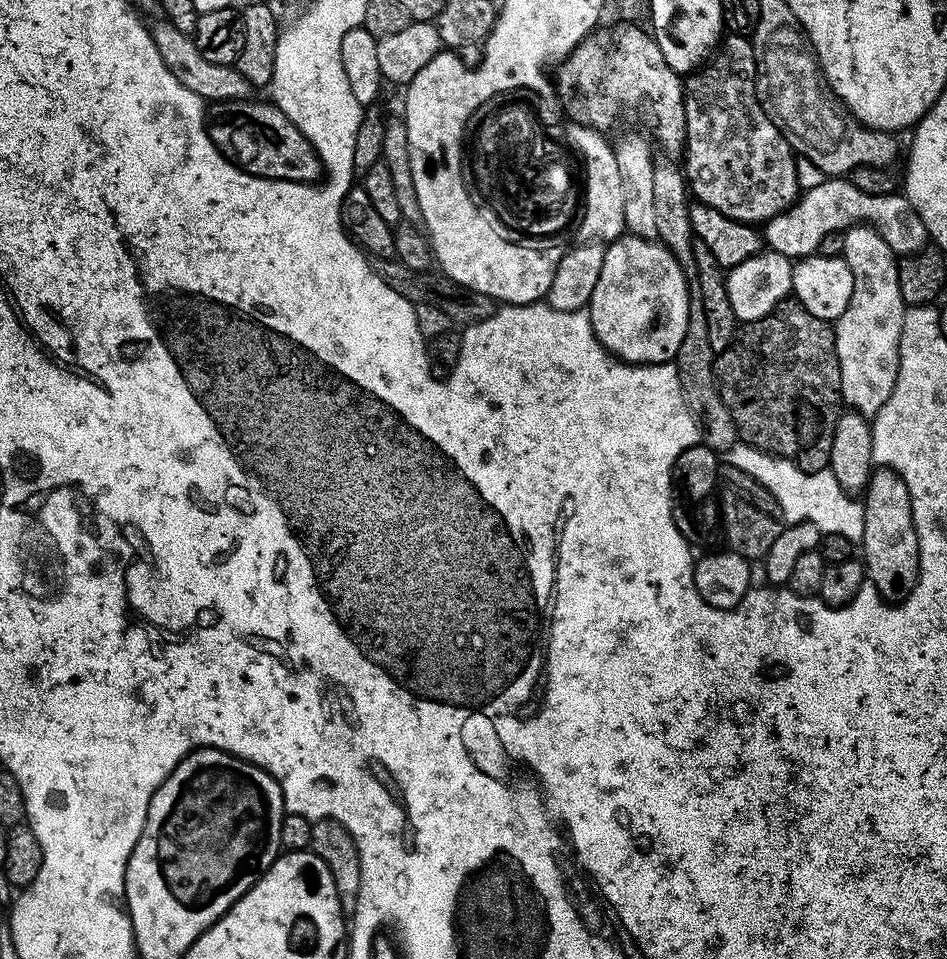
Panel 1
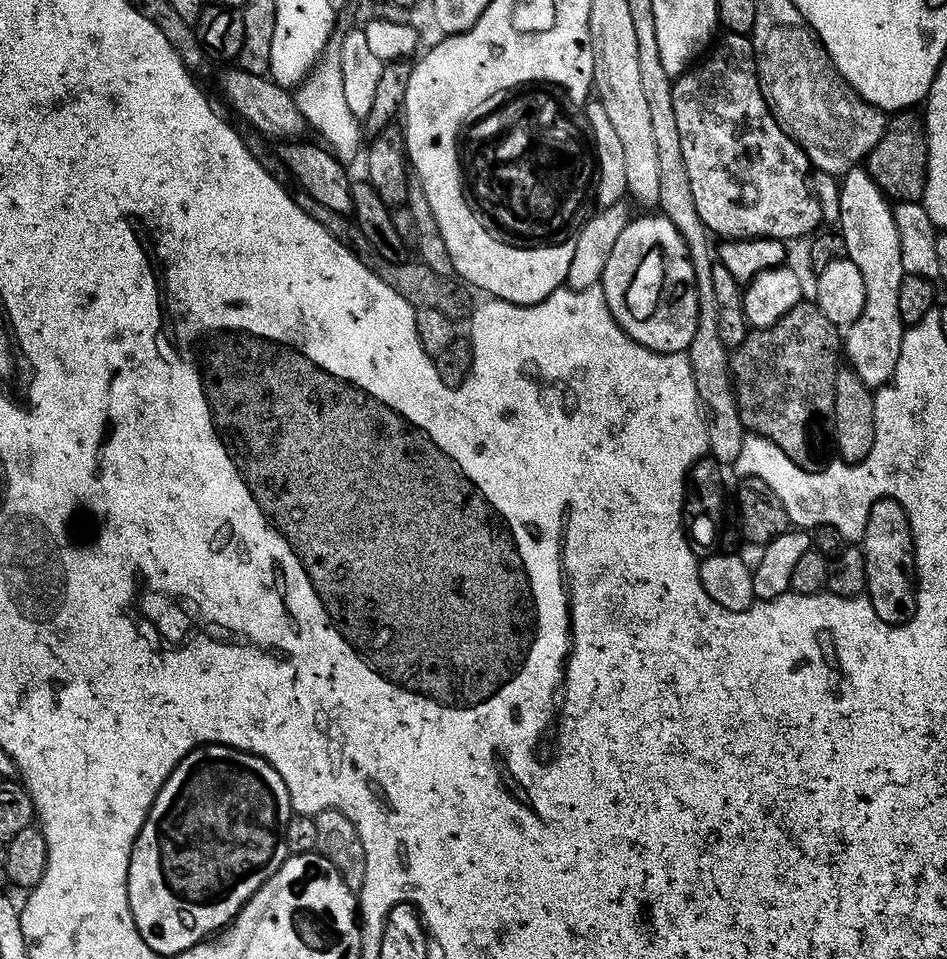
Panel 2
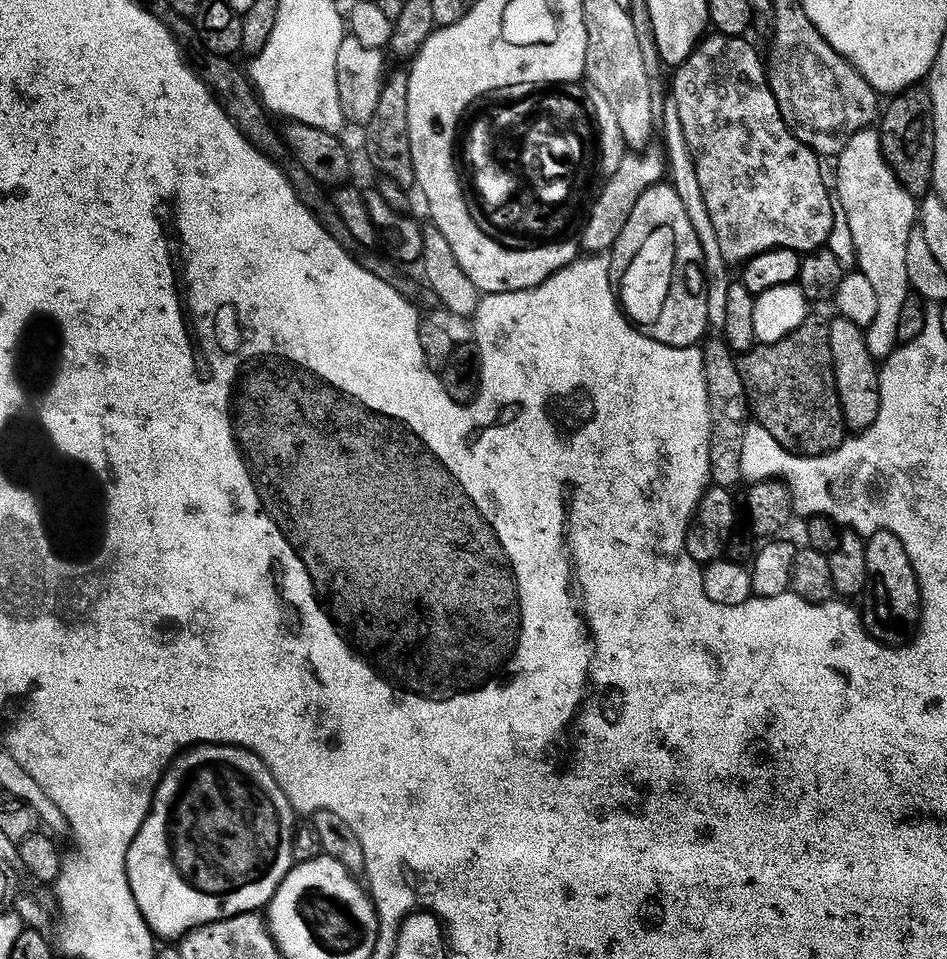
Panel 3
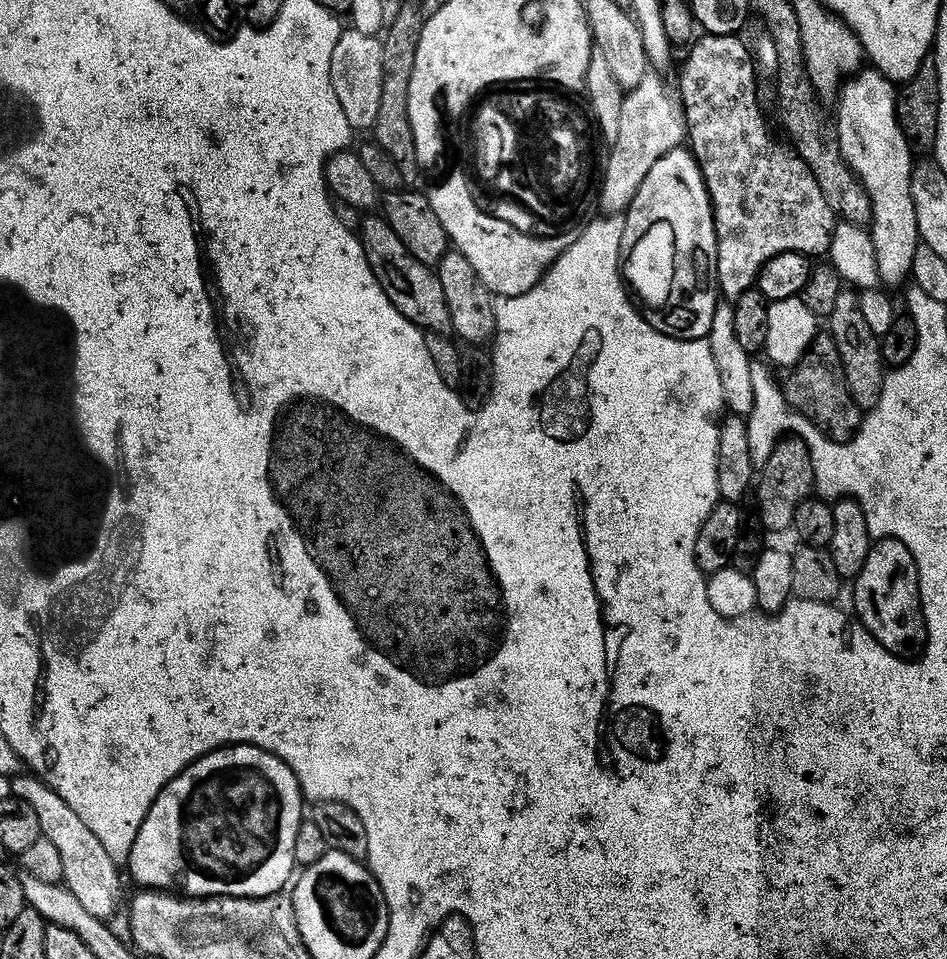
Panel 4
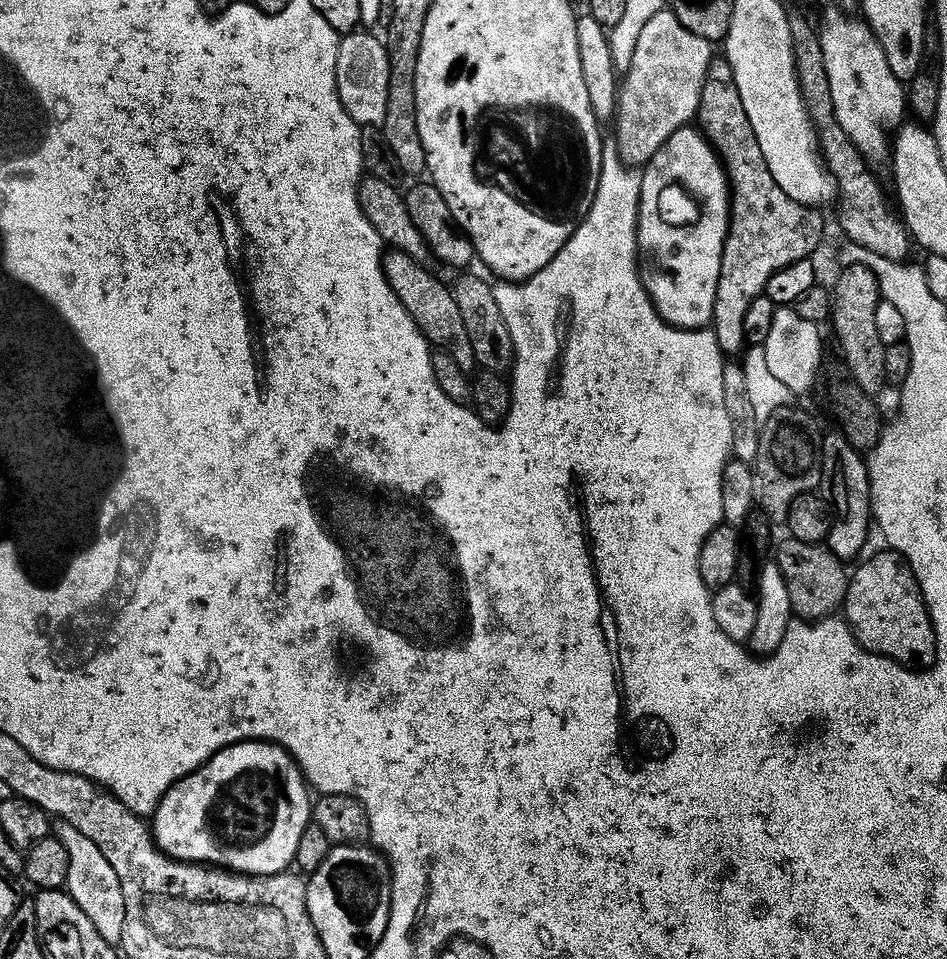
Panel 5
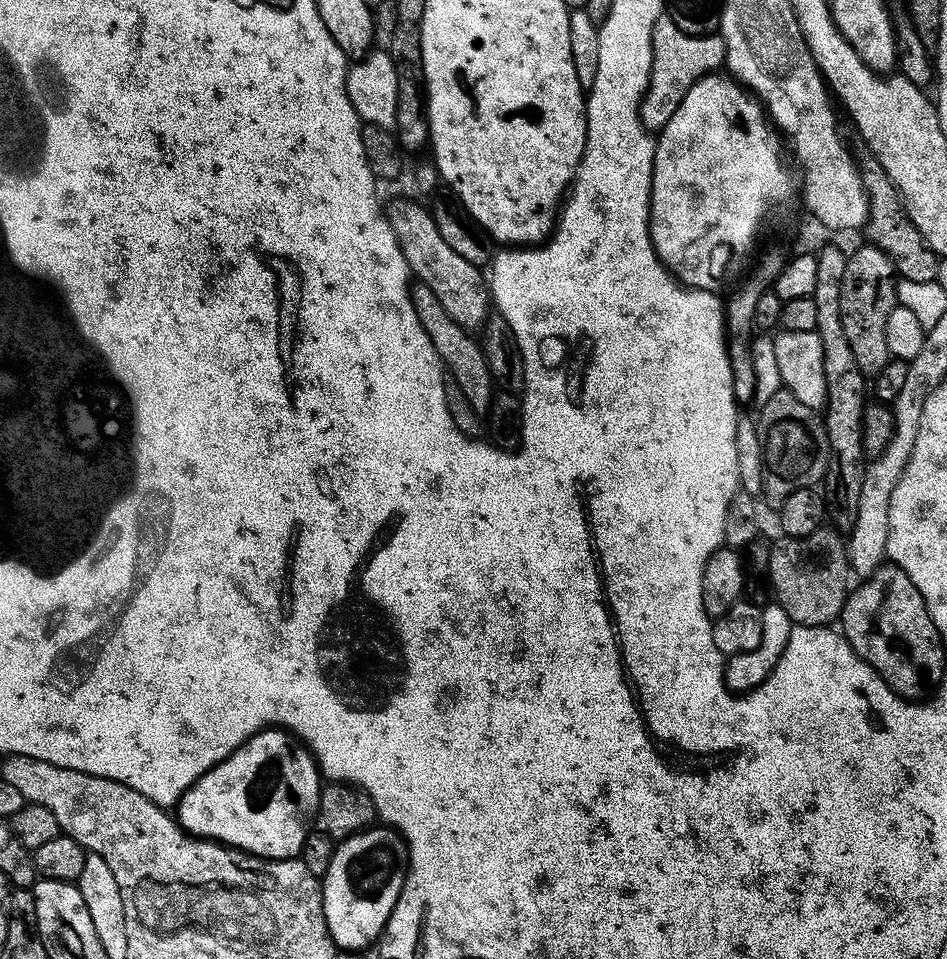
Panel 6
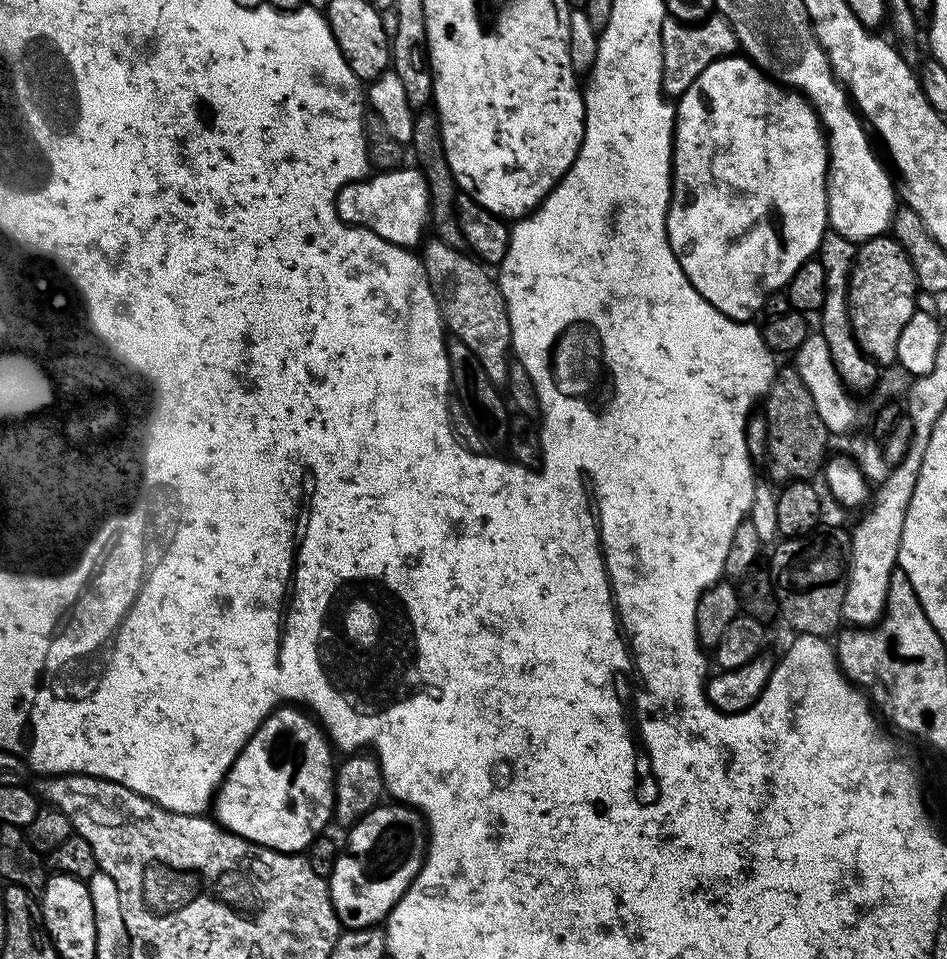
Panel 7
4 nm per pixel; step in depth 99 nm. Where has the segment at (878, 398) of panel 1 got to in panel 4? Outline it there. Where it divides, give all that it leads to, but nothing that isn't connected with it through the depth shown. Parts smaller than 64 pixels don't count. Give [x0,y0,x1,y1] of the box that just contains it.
[834,66,921,286]

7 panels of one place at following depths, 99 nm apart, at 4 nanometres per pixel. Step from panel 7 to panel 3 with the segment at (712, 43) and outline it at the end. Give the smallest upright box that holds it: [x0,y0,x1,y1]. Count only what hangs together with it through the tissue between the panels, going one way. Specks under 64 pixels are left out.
[578,147,666,253]

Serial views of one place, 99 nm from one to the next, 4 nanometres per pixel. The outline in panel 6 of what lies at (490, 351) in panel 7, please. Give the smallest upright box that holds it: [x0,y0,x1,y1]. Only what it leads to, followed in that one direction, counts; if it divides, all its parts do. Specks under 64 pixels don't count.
[387,200,490,330]

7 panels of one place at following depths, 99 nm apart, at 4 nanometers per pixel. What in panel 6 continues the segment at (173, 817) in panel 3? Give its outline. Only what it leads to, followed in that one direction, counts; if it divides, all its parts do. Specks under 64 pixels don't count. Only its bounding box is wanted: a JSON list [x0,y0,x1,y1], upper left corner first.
[174,726,322,860]

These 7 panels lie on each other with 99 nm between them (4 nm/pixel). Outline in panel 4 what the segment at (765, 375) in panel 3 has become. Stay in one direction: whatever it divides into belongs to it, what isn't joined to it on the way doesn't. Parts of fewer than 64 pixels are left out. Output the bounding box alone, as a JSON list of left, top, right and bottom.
[782,330,862,442]

